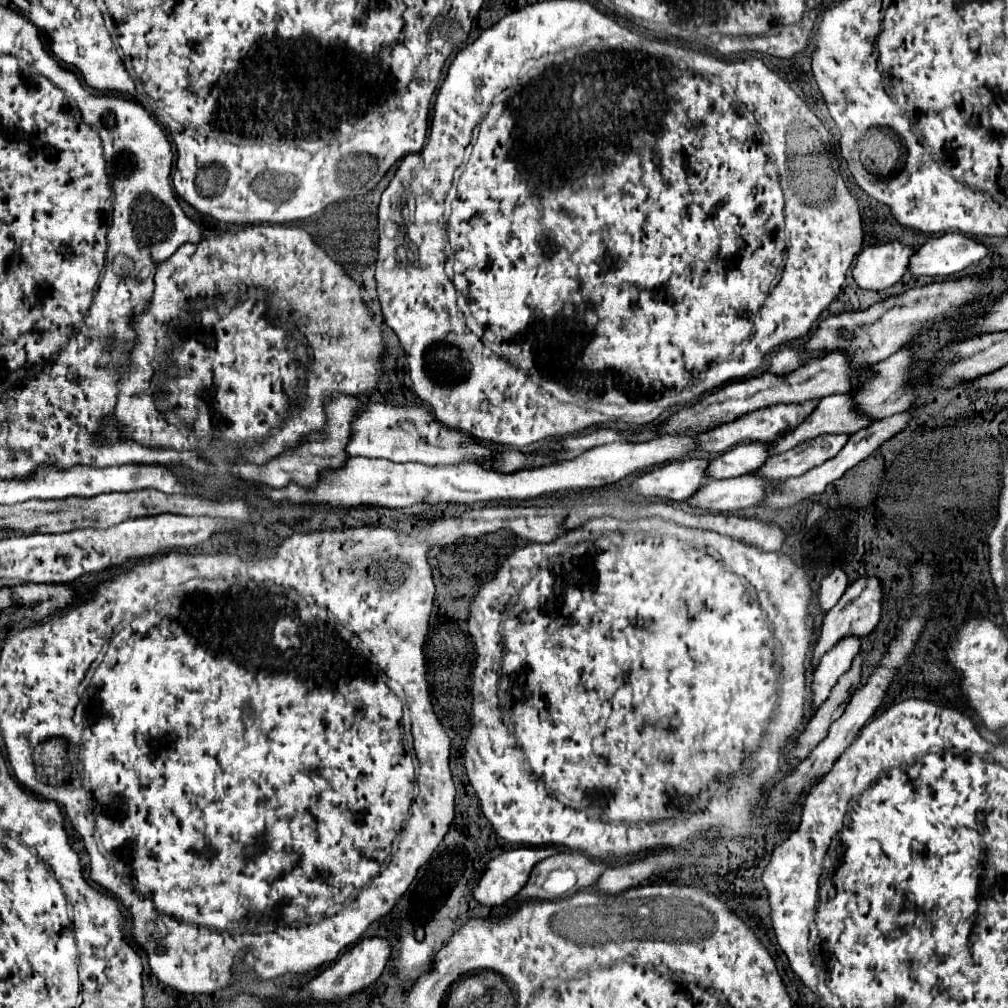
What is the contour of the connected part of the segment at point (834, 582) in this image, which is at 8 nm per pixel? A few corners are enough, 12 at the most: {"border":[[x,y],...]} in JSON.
{"border":[[834,568],[818,590],[818,610],[826,614],[844,594],[848,578]]}

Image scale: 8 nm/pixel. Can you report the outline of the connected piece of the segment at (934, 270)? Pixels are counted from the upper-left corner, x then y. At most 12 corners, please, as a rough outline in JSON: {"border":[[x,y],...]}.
{"border":[[960,232],[930,238],[912,254],[914,276],[948,276],[986,248]]}

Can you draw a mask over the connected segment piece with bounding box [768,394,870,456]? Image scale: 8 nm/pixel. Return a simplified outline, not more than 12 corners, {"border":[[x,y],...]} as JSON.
{"border":[[848,394],[818,402],[808,420],[772,440],[776,456],[818,436],[854,434],[870,422]]}

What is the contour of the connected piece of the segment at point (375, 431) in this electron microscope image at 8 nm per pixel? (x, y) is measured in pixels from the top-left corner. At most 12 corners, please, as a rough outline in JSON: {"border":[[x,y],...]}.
{"border":[[366,402],[346,454],[478,462],[490,448],[426,406]]}

